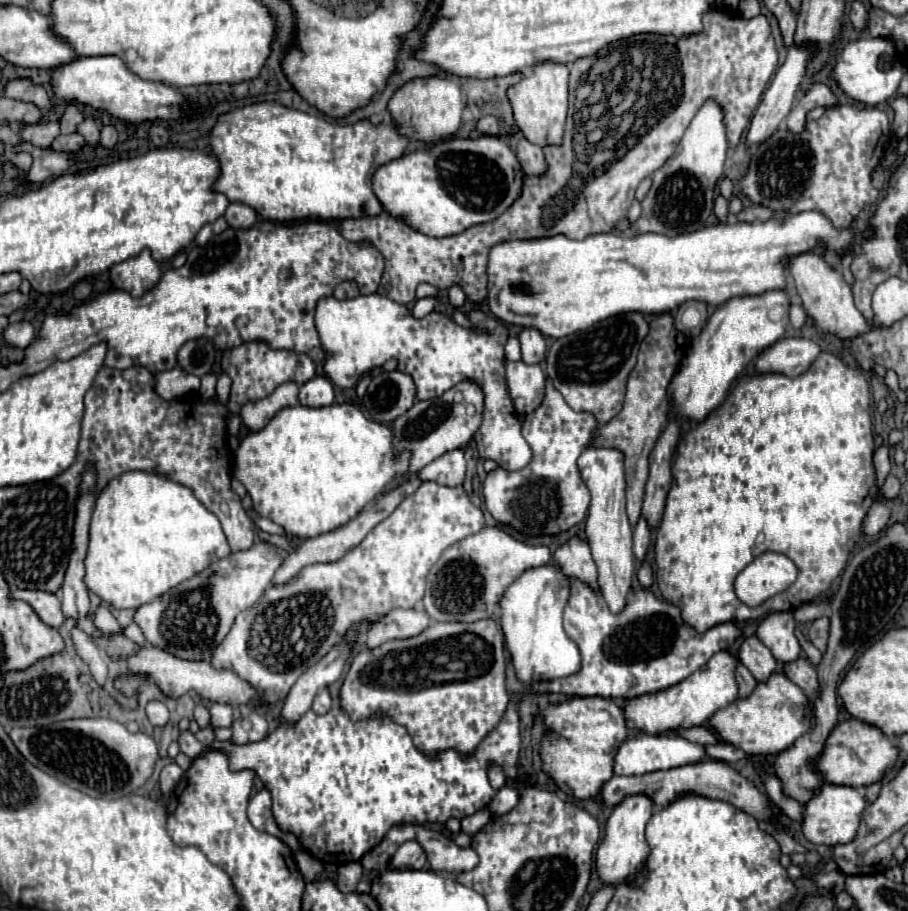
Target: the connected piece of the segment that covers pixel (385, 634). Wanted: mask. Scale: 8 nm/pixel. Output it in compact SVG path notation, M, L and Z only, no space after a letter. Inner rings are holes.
M390 610L384 618L380 618L378 626L370 630L366 638L366 646L372 650L394 638L412 638L424 632L430 626L430 616L426 610Z

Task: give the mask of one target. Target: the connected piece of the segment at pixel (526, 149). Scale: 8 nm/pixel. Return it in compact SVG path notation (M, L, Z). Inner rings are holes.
M522 138L518 142L518 148L516 148L516 158L518 162L522 164L522 170L524 174L542 174L546 170L546 162L544 162L544 154L542 154L542 148L532 144L530 140Z

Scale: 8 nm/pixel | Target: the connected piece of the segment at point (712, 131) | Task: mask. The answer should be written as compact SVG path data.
M708 98L684 132L674 156L652 174L652 188L642 200L642 214L630 224L632 234L656 232L664 236L680 236L704 228L714 208L716 184L724 176L726 150L728 138L724 110L714 98Z

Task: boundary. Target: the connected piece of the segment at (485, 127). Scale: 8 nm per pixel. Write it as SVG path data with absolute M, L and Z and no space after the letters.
M484 116L484 118L480 118L478 120L478 130L482 132L482 134L488 134L488 136L496 136L498 134L498 130L500 130L500 126L498 126L498 118L496 116Z

